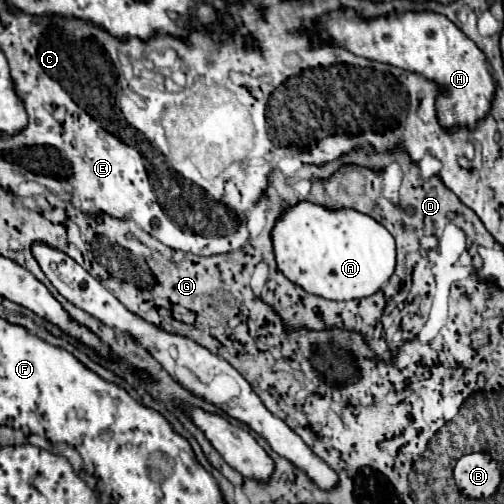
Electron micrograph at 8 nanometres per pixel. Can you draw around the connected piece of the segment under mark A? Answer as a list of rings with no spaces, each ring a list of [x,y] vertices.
[[[299,202],[273,228],[273,248],[279,270],[311,294],[329,300],[353,300],[375,294],[395,270],[395,240],[373,218],[355,212],[331,212]]]

